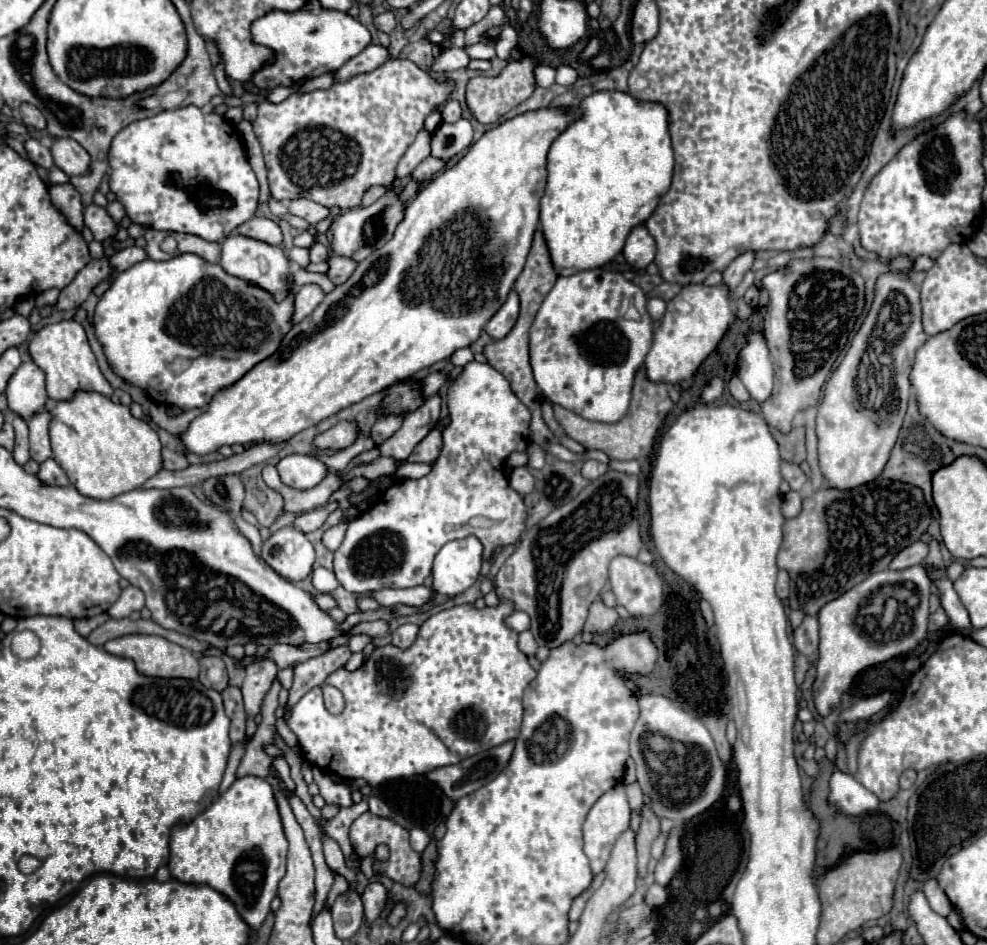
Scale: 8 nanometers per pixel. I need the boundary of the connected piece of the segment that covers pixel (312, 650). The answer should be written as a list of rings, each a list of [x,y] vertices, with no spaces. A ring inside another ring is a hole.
[[[348,636],[336,638],[330,644],[320,644],[320,646],[308,646],[308,644],[304,644],[304,646],[286,646],[286,644],[278,644],[278,646],[272,646],[268,650],[268,658],[272,658],[272,662],[276,662],[278,670],[294,668],[300,662],[306,662],[308,658],[314,658],[314,656],[326,652],[326,648],[330,648],[330,646],[346,646],[346,640],[348,640]]]

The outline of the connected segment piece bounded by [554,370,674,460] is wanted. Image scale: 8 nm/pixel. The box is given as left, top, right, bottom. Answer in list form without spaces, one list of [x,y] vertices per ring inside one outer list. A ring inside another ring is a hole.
[[[640,370],[640,374],[636,374],[630,410],[618,424],[590,422],[590,420],[584,420],[578,414],[572,414],[570,410],[564,410],[560,406],[554,406],[554,414],[556,414],[556,420],[562,424],[562,428],[566,430],[566,434],[570,438],[574,438],[576,442],[580,442],[584,448],[602,450],[610,458],[616,458],[616,460],[644,460],[650,456],[650,452],[654,448],[656,432],[658,432],[660,424],[664,422],[666,414],[672,410],[672,406],[674,406],[674,402],[668,396],[666,384],[652,384],[646,378],[644,370]]]

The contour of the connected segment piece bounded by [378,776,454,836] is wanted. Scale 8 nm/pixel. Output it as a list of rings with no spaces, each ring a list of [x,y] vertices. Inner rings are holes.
[[[422,776],[396,780],[380,786],[382,800],[390,804],[390,808],[404,816],[412,826],[426,830],[430,836],[434,828],[444,822],[454,806],[432,782],[424,780]]]

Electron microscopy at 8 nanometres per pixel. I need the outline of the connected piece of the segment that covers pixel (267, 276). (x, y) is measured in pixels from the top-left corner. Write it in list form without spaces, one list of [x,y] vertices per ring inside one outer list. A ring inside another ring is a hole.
[[[238,234],[228,236],[226,240],[222,240],[220,266],[230,276],[244,278],[248,284],[260,286],[262,290],[268,290],[268,294],[272,294],[272,298],[276,298],[276,302],[282,302],[290,294],[290,286],[292,286],[290,260],[278,246],[270,246],[266,242],[244,238],[244,236],[238,236]]]

